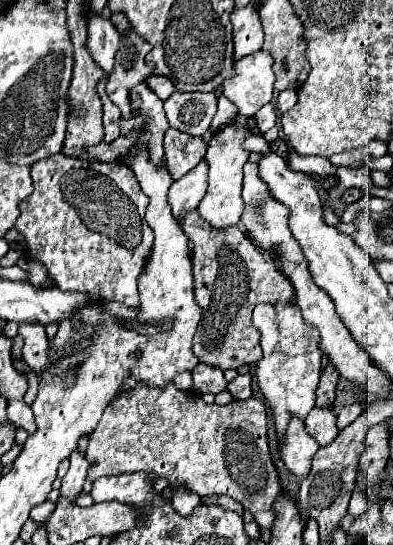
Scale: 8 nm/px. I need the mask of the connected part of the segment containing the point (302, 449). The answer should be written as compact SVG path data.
M291 419L285 431L285 443L281 445L279 453L285 467L299 479L305 479L311 471L311 459L319 449L317 441L305 431L303 421Z

